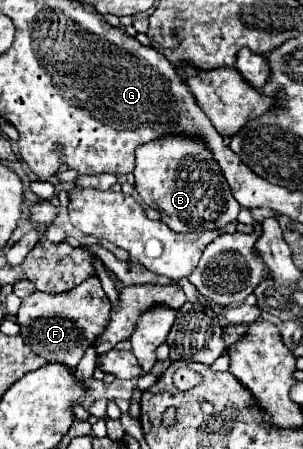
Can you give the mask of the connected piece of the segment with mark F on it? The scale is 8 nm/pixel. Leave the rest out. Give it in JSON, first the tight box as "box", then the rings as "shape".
{"box":[17,277,111,367],"shape":[[[91,277],[67,293],[47,295],[35,291],[33,295],[25,297],[17,313],[17,323],[21,327],[21,337],[25,337],[25,343],[33,349],[33,353],[45,357],[49,363],[75,367],[87,347],[93,345],[93,337],[105,329],[105,317],[109,317],[109,309],[111,303],[101,289],[99,277]]]}

